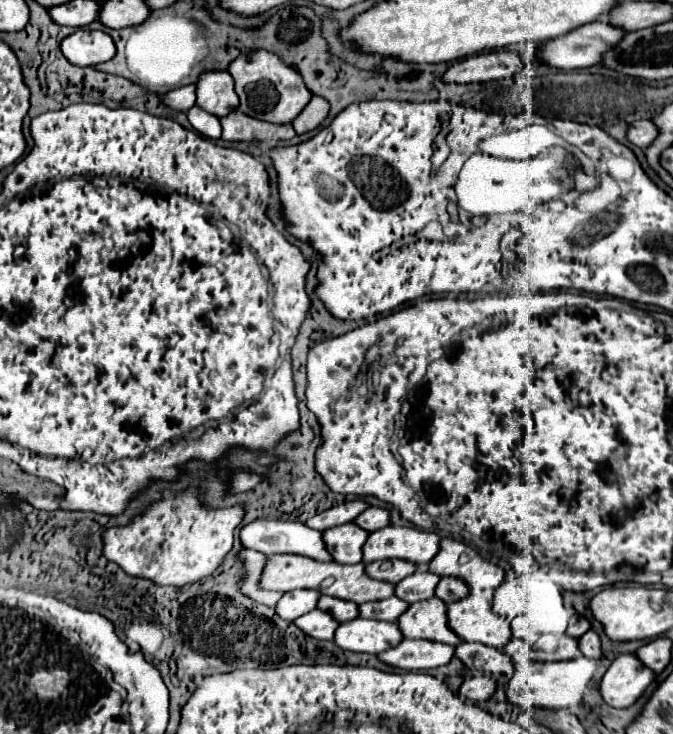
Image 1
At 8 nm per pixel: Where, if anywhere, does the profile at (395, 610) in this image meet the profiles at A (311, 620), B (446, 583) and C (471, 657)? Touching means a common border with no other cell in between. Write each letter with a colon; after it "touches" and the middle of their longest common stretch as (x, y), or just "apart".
A: apart
B: apart
C: apart

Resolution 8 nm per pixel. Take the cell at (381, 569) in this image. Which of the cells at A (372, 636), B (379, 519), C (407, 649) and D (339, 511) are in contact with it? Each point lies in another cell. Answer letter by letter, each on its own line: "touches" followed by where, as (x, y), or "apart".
A: apart
B: apart
C: apart
D: apart

